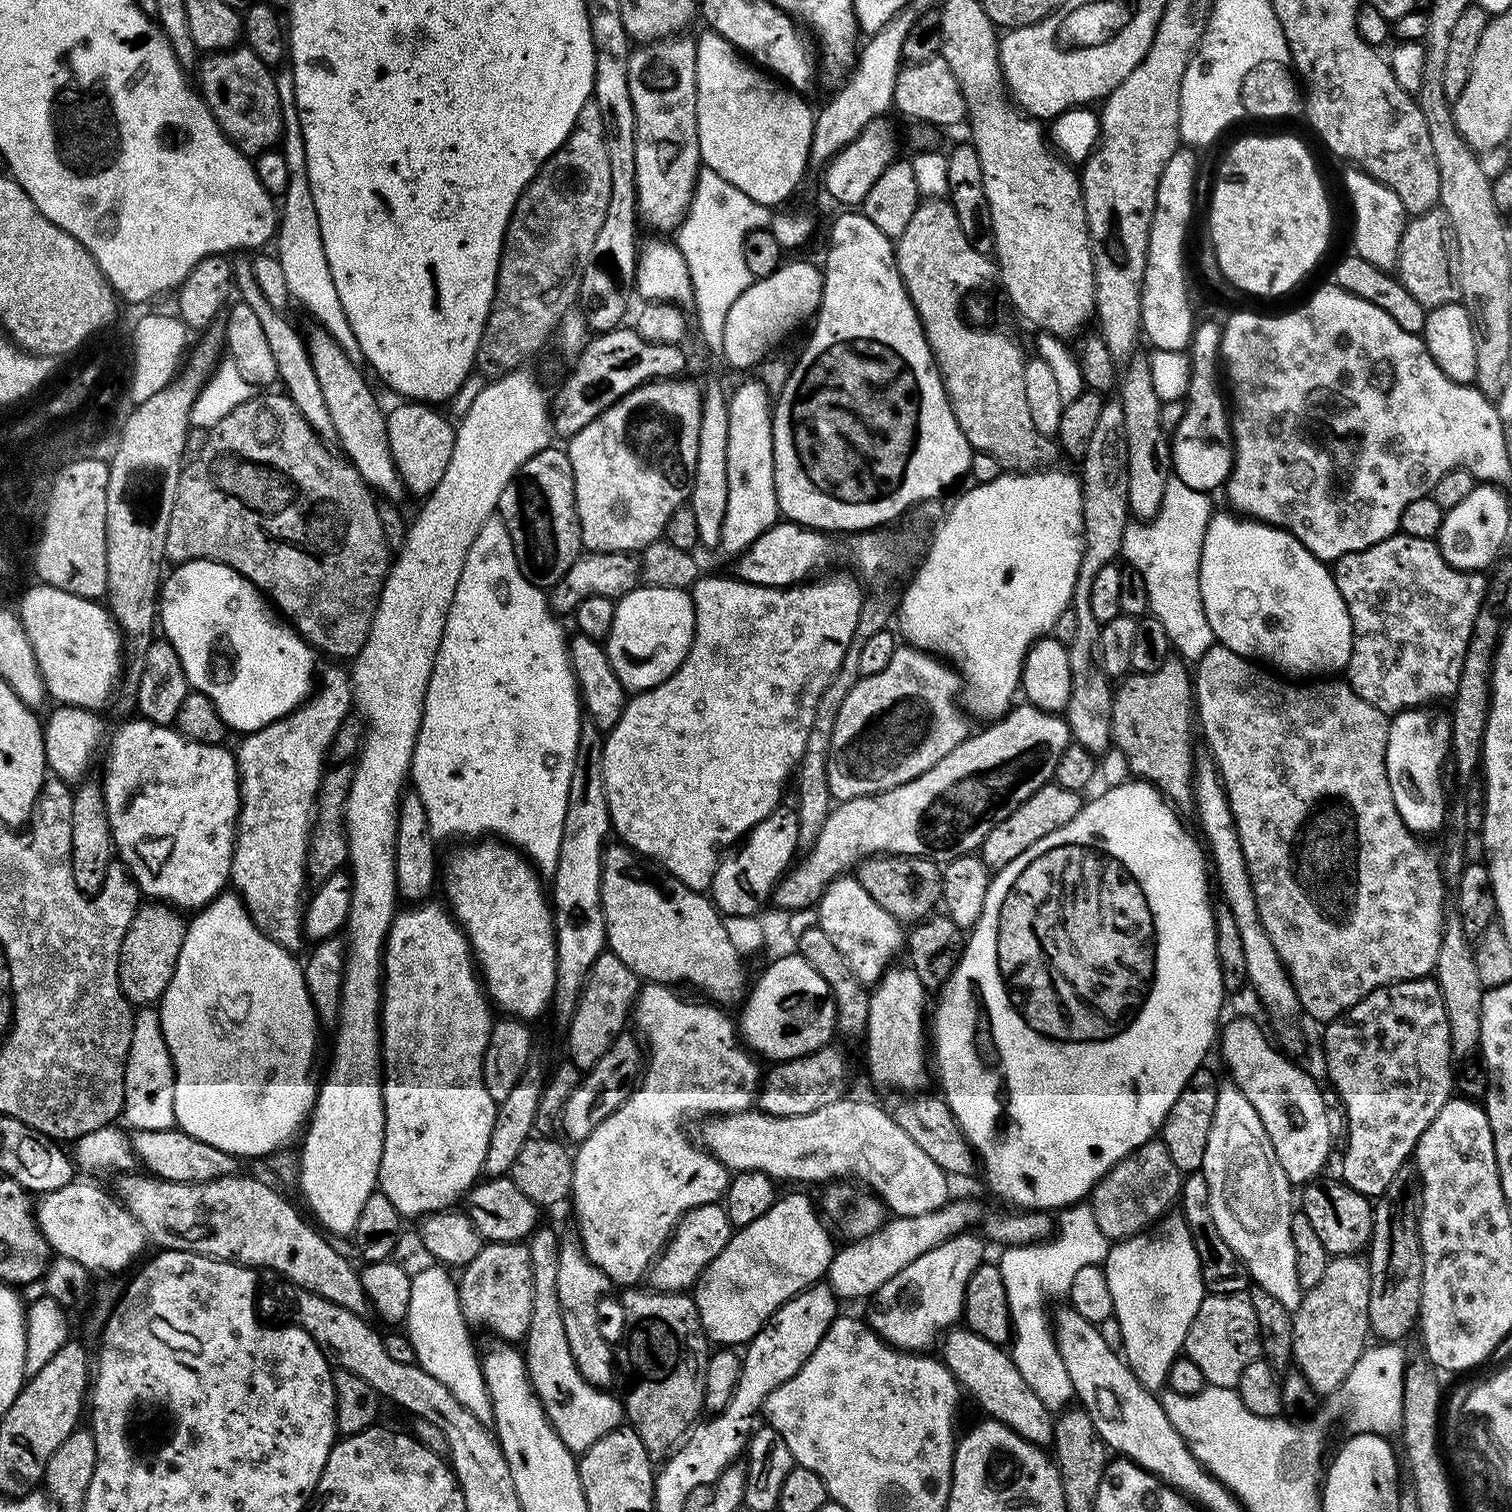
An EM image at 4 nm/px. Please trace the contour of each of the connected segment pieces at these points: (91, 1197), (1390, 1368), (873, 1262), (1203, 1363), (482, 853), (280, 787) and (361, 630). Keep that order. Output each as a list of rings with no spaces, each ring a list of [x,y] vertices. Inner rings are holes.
[[[74,1178],[58,1190],[43,1193],[34,1208],[36,1224],[56,1256],[70,1258],[92,1274],[120,1272],[139,1258],[146,1245],[144,1228],[111,1191],[103,1192],[88,1180]]]
[[[1380,1342],[1377,1345],[1377,1348],[1365,1348],[1358,1362],[1354,1362],[1354,1370],[1350,1370],[1338,1389],[1338,1397],[1340,1396],[1340,1404],[1348,1415],[1349,1433],[1374,1432],[1388,1438],[1399,1433],[1402,1422],[1405,1345],[1400,1342]]]
[[[952,1198],[940,1209],[914,1217],[896,1216],[889,1219],[884,1227],[879,1228],[861,1240],[845,1243],[832,1257],[828,1267],[827,1283],[841,1301],[856,1300],[859,1296],[875,1297],[876,1291],[898,1270],[906,1270],[914,1258],[922,1258],[934,1246],[942,1246],[952,1236],[975,1229],[980,1220],[980,1204],[976,1200],[957,1200]],[[956,1212],[960,1212],[956,1216]]]
[[[1244,1292],[1205,1295],[1202,1306],[1198,1306],[1198,1314],[1194,1314],[1194,1322],[1190,1322],[1190,1330],[1186,1330],[1182,1352],[1202,1370],[1211,1387],[1235,1388],[1238,1378],[1242,1378],[1242,1370],[1262,1356],[1258,1318],[1248,1295]]]
[[[484,838],[469,844],[472,844],[469,848],[458,849],[449,858],[448,869],[445,872],[443,869],[442,888],[444,884],[444,892],[448,895],[447,907],[468,938],[489,1001],[509,1017],[532,1022],[535,1016],[542,1015],[547,1008],[549,1011],[556,994],[554,913],[545,885],[544,888],[540,885],[541,873],[523,852],[507,842]]]
[[[328,668],[322,676],[323,672],[318,687],[300,707],[265,728],[247,733],[234,752],[240,771],[240,819],[230,884],[258,930],[293,954],[306,944],[304,883],[310,880],[308,845],[316,795],[326,771],[324,756],[326,760],[338,726],[354,708],[349,669]]]
[[[272,392],[269,396],[254,394],[239,407],[230,410],[230,414],[226,414],[226,418],[219,420],[209,431],[206,446],[202,446],[202,454],[185,463],[180,473],[178,494],[174,498],[174,510],[170,514],[170,530],[166,530],[164,555],[176,564],[184,564],[188,560],[213,560],[238,570],[238,574],[242,574],[268,597],[300,633],[300,637],[307,644],[311,644],[317,653],[324,655],[325,652],[328,656],[355,658],[362,650],[362,646],[366,646],[366,638],[372,629],[372,619],[390,567],[390,549],[386,542],[386,534],[382,530],[382,522],[378,518],[377,497],[368,483],[360,477],[355,466],[349,464],[343,455],[335,451],[332,453],[324,445],[327,443],[313,430],[310,422],[302,418],[298,406],[294,406],[292,399],[277,392]]]

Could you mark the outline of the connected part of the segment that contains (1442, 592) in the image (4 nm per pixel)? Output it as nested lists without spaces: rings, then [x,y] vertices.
[[[1397,534],[1366,550],[1347,552],[1335,561],[1338,594],[1346,602],[1352,623],[1352,653],[1346,669],[1346,683],[1358,698],[1378,706],[1386,714],[1431,705],[1432,700],[1455,696],[1466,660],[1475,619],[1487,598],[1489,577],[1484,572],[1458,570],[1446,562],[1435,539]]]

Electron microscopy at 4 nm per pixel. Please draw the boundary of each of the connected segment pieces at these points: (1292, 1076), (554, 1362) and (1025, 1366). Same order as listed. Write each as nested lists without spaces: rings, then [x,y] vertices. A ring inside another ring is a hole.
[[[1240,1016],[1226,1024],[1218,1032],[1218,1052],[1220,1048],[1220,1056],[1232,1075],[1229,1076],[1231,1083],[1242,1090],[1246,1102],[1258,1110],[1258,1118],[1262,1118],[1262,1126],[1266,1126],[1266,1134],[1274,1146],[1274,1154],[1278,1154],[1282,1170],[1286,1170],[1288,1179],[1296,1186],[1317,1179],[1332,1152],[1334,1135],[1322,1104],[1321,1085],[1315,1084],[1294,1061],[1287,1060],[1292,1058],[1279,1047],[1276,1049],[1250,1017]]]
[[[537,1227],[527,1241],[532,1259],[532,1285],[534,1286],[534,1310],[530,1314],[528,1334],[524,1337],[524,1361],[528,1364],[528,1381],[554,1426],[558,1438],[566,1442],[573,1454],[582,1454],[598,1438],[625,1423],[626,1413],[618,1395],[595,1388],[578,1370],[574,1354],[570,1354],[570,1342],[566,1342],[566,1326],[562,1326],[562,1310],[558,1306],[558,1254],[561,1237],[552,1228]]]
[[[1091,1203],[1069,1204],[1059,1216],[1058,1231],[1047,1240],[1039,1240],[1036,1244],[1013,1244],[1005,1247],[1001,1251],[1004,1253],[998,1257],[1008,1309],[1012,1314],[1012,1361],[1018,1370],[1022,1370],[1022,1378],[1026,1378],[1030,1390],[1034,1390],[1044,1405],[1053,1410],[1063,1409],[1069,1403],[1067,1400],[1073,1399],[1074,1393],[1070,1374],[1066,1374],[1066,1362],[1062,1362],[1062,1354],[1056,1348],[1053,1329],[1044,1328],[1044,1319],[1048,1316],[1048,1295],[1051,1292],[1067,1293],[1078,1270],[1087,1264],[1103,1265],[1110,1247],[1106,1234],[1102,1234],[1098,1222],[1094,1222]]]

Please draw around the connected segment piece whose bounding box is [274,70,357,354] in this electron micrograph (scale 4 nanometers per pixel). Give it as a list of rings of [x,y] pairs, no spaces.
[[[284,70],[276,76],[276,89],[280,99],[282,114],[282,153],[289,168],[289,182],[282,195],[282,207],[278,212],[278,231],[274,237],[274,255],[282,262],[282,270],[286,274],[286,286],[290,286],[290,297],[296,300],[317,320],[319,327],[334,337],[344,347],[345,352],[352,354],[357,351],[354,330],[350,330],[350,322],[346,318],[346,310],[342,310],[342,302],[338,302],[338,290],[334,286],[334,278],[330,278],[330,266],[326,262],[326,250],[322,246],[322,230],[318,226],[318,210],[314,210],[314,194],[310,194],[310,174],[306,162],[306,142],[302,134],[302,118],[298,118],[298,102],[296,90],[298,81],[292,77],[291,71]]]

